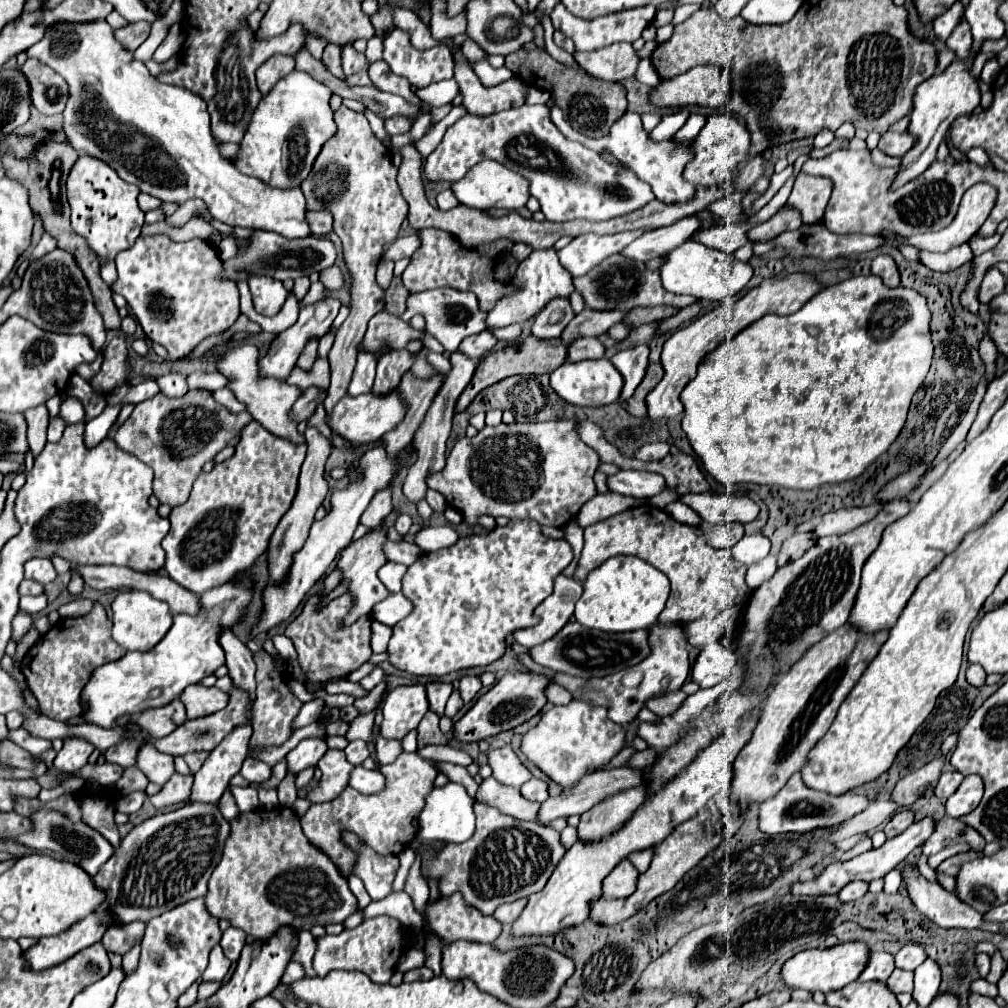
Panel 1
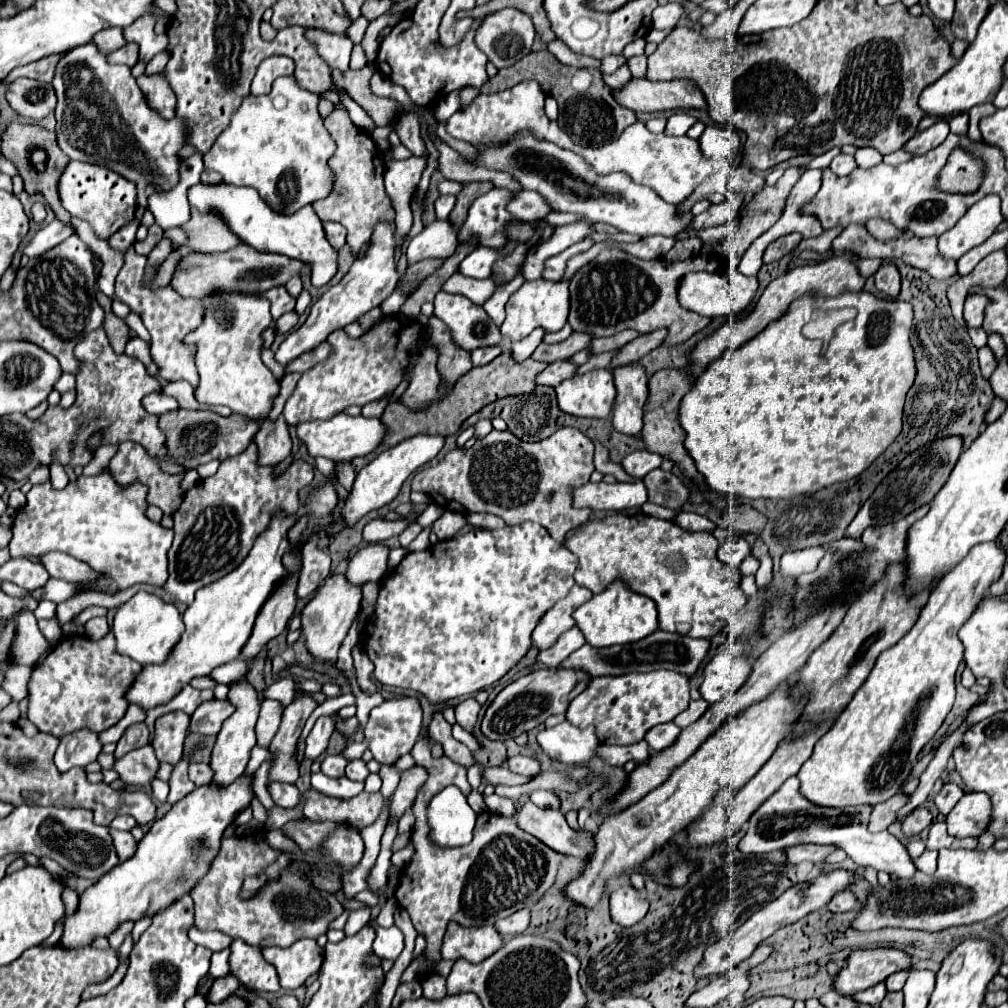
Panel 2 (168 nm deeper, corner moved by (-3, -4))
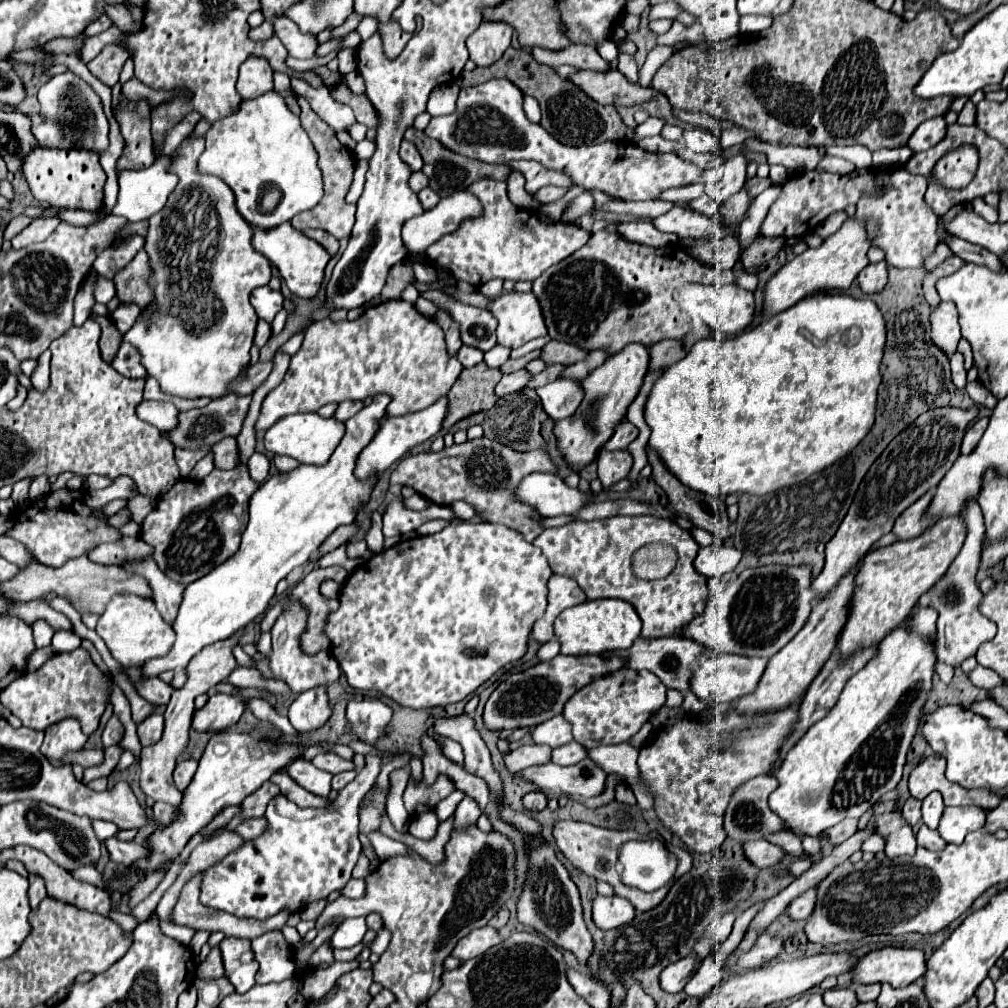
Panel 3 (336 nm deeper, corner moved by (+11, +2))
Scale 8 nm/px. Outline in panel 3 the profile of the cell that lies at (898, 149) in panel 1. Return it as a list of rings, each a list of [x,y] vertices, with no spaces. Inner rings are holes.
[[[942,116],[926,120],[922,126],[918,126],[914,136],[910,138],[908,148],[912,152],[926,152],[934,144],[938,144],[938,140],[942,140],[942,136],[946,136],[946,128],[948,128],[948,124],[944,122]]]

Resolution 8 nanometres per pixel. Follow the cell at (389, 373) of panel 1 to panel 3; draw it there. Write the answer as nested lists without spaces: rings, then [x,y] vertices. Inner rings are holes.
[[[342,402],[342,404],[338,404],[338,408],[336,408],[336,412],[334,412],[334,418],[336,420],[340,420],[340,422],[344,422],[344,420],[348,420],[350,416],[354,416],[360,408],[362,408],[364,404],[362,402]]]

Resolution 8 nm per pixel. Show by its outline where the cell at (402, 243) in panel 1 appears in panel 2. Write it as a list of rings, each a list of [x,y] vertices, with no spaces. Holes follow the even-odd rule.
[[[436,220],[410,240],[406,256],[410,264],[416,264],[424,258],[448,258],[454,254],[456,244],[458,242],[452,224],[448,220]]]

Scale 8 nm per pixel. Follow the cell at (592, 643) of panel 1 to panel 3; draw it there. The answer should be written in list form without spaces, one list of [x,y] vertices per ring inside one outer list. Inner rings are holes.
[[[670,636],[670,638],[656,638],[656,640],[638,638],[632,648],[620,650],[618,654],[620,654],[620,656],[626,656],[628,668],[654,672],[654,674],[662,680],[662,684],[666,684],[666,688],[674,688],[674,690],[686,692],[686,690],[690,688],[692,666],[696,664],[696,660],[700,658],[702,652],[704,652],[704,646],[696,644],[694,640],[686,640],[686,638],[680,640],[678,636]]]

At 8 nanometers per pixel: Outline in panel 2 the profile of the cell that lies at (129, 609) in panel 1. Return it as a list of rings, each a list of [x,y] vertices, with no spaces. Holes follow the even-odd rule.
[[[140,590],[126,604],[122,604],[118,608],[114,622],[112,622],[112,630],[116,636],[118,652],[124,656],[130,656],[132,660],[146,666],[146,664],[158,664],[158,662],[166,660],[172,646],[180,640],[184,626],[182,626],[180,612],[174,604],[164,602],[162,598]]]

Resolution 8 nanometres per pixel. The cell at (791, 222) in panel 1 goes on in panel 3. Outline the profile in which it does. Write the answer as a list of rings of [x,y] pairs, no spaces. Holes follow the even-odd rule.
[[[758,238],[754,240],[740,256],[742,264],[746,268],[758,266],[758,264],[766,264],[770,258],[774,258],[778,254],[778,250],[784,246],[784,238]]]

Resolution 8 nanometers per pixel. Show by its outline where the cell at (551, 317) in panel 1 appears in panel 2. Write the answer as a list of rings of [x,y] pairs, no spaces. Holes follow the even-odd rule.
[[[534,330],[532,334],[528,334],[528,338],[524,338],[524,340],[520,340],[520,342],[514,342],[514,344],[510,346],[510,350],[512,350],[512,354],[514,354],[514,360],[516,360],[516,362],[528,360],[528,358],[534,354],[534,350],[538,348],[538,344],[542,342],[542,338],[544,338],[544,330]]]

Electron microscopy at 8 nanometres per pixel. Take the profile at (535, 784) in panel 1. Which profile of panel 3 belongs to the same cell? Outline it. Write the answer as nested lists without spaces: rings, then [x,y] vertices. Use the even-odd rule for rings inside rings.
[[[530,792],[530,794],[526,794],[526,796],[522,798],[522,802],[524,802],[524,808],[526,808],[526,810],[538,812],[538,810],[544,810],[544,808],[546,808],[548,798],[546,798],[546,794],[542,794],[542,792]]]

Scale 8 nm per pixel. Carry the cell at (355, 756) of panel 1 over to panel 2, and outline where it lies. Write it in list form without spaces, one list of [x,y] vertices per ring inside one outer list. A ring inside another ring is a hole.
[[[362,758],[350,760],[348,766],[346,766],[346,776],[348,776],[350,780],[360,780],[360,782],[364,782],[368,774],[370,774],[370,770],[368,770],[368,766],[366,766],[366,762],[364,762]]]

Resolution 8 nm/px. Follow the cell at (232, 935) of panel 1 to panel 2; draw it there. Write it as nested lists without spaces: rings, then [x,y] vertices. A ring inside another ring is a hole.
[[[246,942],[230,944],[230,972],[248,988],[264,992],[280,992],[276,970],[262,958],[262,952]]]

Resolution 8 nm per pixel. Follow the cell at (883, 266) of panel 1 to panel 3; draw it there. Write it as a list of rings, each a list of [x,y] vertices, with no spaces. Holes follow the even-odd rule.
[[[886,262],[878,264],[868,264],[860,274],[858,274],[858,286],[864,294],[874,294],[880,292],[888,282],[888,266]]]

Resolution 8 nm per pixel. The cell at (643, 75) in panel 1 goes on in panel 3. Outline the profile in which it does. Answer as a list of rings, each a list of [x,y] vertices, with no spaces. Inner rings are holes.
[[[604,40],[602,44],[598,44],[598,54],[600,54],[604,60],[612,62],[614,58],[618,58],[618,48],[616,48],[616,44],[614,44],[612,40]]]

